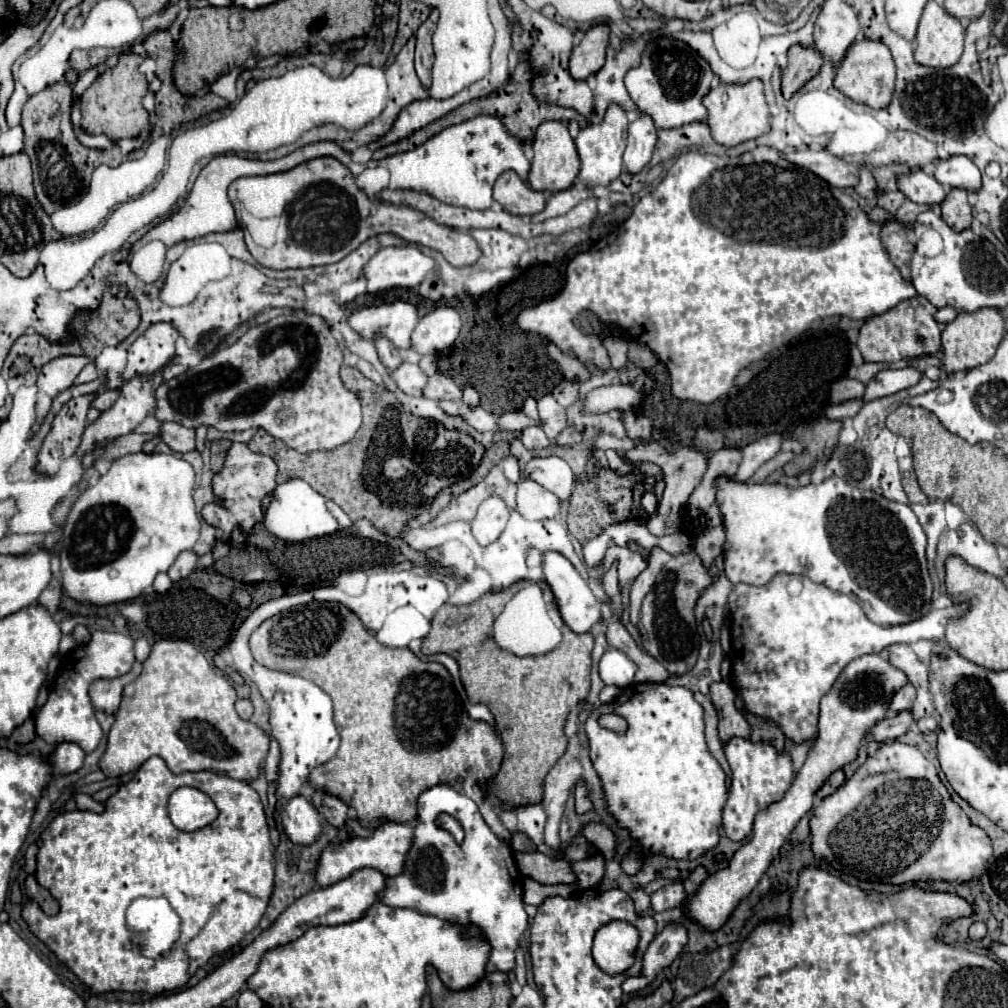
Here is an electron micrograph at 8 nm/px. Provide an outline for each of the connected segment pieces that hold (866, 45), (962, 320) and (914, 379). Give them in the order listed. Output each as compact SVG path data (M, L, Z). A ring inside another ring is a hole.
M861 39L847 49L845 57L835 65L835 87L843 91L849 99L857 103L865 103L873 109L883 109L889 105L895 85L895 65L891 51L881 41Z
M977 309L973 313L961 313L955 321L947 323L945 331L941 333L941 365L947 373L955 371L967 371L977 365L987 363L995 351L1001 339L1005 337L1005 317L999 309Z
M905 367L905 369L885 369L879 371L871 383L867 385L867 391L863 395L863 401L873 401L879 397L893 395L897 391L909 389L919 383L923 373L917 367Z

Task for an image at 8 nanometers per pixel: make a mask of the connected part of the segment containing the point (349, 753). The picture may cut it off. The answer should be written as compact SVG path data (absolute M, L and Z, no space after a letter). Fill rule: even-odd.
M319 601L281 611L261 623L251 635L251 653L263 667L311 679L333 699L341 747L327 765L319 765L319 769L311 771L309 783L313 789L323 789L339 797L345 805L351 805L363 827L377 829L383 825L381 821L411 823L417 817L419 793L437 783L447 783L475 799L493 833L509 843L511 833L503 827L499 815L495 815L491 799L483 797L483 781L493 777L503 761L501 737L489 723L475 721L467 715L451 687L451 675L441 663L427 663L409 649L391 649L377 643L347 607Z

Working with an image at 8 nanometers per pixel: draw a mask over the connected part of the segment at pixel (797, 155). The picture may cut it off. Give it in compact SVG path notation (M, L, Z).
M799 149L793 153L785 153L785 159L813 171L821 179L825 179L833 187L855 187L859 181L859 171L857 165L851 165L825 149L815 151L815 149Z

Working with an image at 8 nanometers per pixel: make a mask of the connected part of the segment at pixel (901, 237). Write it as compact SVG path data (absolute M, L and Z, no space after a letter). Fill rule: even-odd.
M897 221L887 223L881 229L881 241L883 241L883 247L887 249L887 255L889 255L891 263L897 265L899 269L909 269L911 257L915 253L915 245L911 243L903 225L897 223Z

